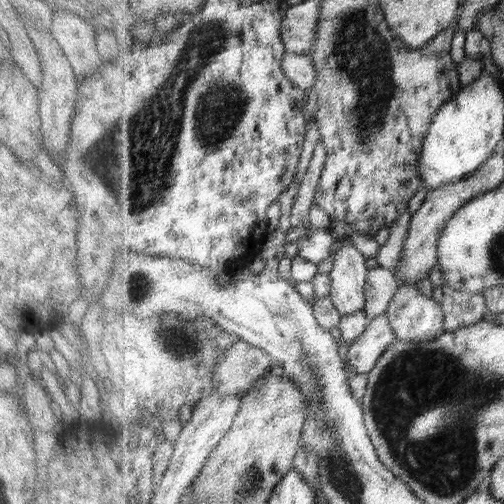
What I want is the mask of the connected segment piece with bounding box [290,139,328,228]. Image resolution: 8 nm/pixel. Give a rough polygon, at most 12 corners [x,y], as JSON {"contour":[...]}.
{"contour":[[319,139],[292,206],[291,227],[311,210],[327,158]]}

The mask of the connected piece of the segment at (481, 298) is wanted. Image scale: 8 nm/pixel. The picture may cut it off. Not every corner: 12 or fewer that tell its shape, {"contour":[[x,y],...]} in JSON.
{"contour":[[439,263],[428,279],[445,294],[446,331],[484,320],[484,294],[449,287]]}

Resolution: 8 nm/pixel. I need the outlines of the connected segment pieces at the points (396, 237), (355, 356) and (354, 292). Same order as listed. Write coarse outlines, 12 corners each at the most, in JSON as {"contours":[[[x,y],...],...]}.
{"contours":[[[408,210],[387,229],[374,256],[378,267],[397,272],[413,215]],[[387,313],[349,344],[347,366],[371,373],[397,339]],[[343,237],[329,273],[341,315],[366,305],[367,258]]]}

